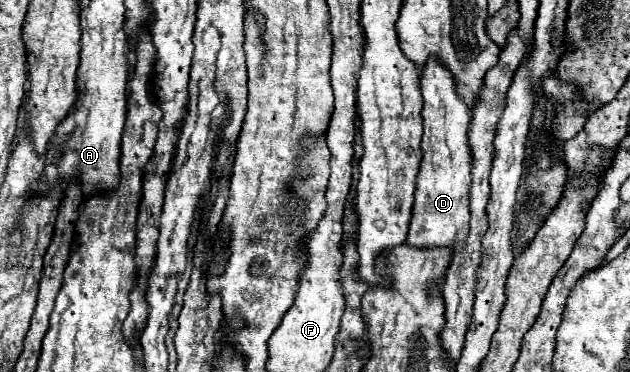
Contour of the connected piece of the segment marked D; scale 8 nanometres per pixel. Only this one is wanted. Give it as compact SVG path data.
M430 57L424 63L420 75L420 89L424 97L422 163L406 243L410 247L464 245L470 231L468 221L472 187L472 151L468 143L468 131L472 121L472 109L458 95L454 75L436 57Z

